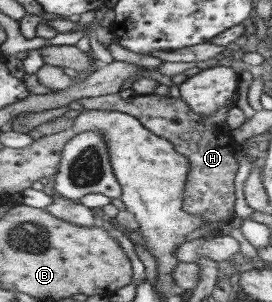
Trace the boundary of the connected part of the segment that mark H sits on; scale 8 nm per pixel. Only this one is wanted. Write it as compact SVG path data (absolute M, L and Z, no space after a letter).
M119 94L101 96L101 98L87 98L81 100L85 108L111 109L135 116L144 128L148 128L157 136L165 137L173 142L177 152L189 159L191 170L185 184L184 200L185 212L191 215L201 215L205 222L202 228L210 228L202 237L211 238L222 236L220 228L225 226L235 215L235 178L239 172L237 162L237 144L233 142L233 131L216 127L209 118L197 114L189 103L180 95L159 96L135 94L130 99L121 98Z

